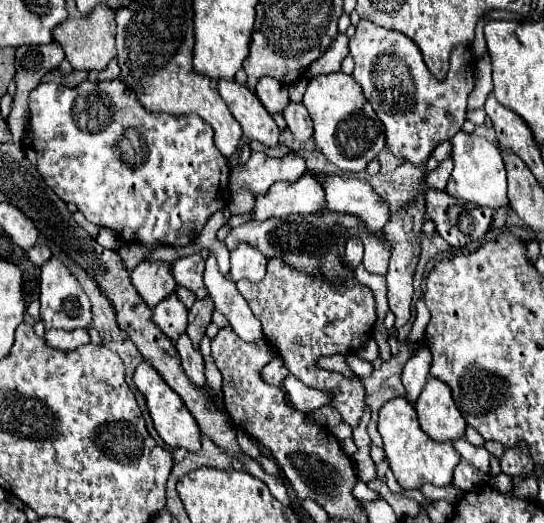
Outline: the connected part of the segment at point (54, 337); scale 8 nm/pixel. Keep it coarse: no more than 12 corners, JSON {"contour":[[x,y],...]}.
{"contour":[[87,329],[45,331],[53,349],[71,351],[89,343]]}

